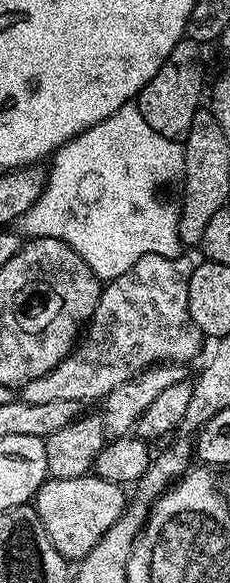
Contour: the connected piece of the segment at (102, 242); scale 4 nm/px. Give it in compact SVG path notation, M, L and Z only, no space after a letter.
M129 104L118 108L118 112L114 112L110 116L106 116L106 120L102 120L98 124L94 124L86 132L82 132L77 138L72 138L64 145L63 148L57 150L51 159L51 170L47 173L44 184L44 191L38 196L38 200L31 208L24 213L18 220L18 230L25 239L34 238L53 238L54 240L62 240L70 248L74 248L74 252L78 252L78 256L82 256L84 263L92 269L96 277L101 280L111 280L122 276L126 272L130 272L130 268L134 268L134 264L138 264L138 260L142 260L142 256L147 254L161 254L167 258L179 259L181 257L182 243L180 233L178 232L178 222L180 215L177 207L160 206L160 198L156 193L163 188L167 182L172 182L181 177L184 168L184 148L181 143L170 140L166 136L162 136L158 132L154 132L154 128L150 128L150 124L146 124L146 116L142 116L139 105Z

